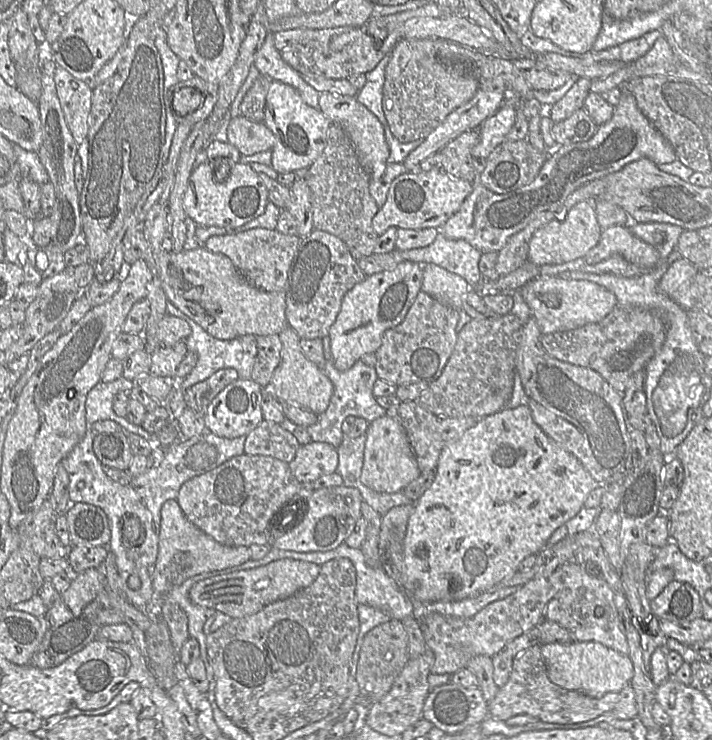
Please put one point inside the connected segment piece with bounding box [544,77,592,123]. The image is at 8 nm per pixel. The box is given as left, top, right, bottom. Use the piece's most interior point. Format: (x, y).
(573, 100)

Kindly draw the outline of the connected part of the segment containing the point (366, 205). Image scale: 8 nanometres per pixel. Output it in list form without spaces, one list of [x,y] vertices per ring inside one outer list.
[[[330,125],[325,148],[307,169],[305,180],[311,194],[314,229],[340,238],[356,261],[373,254],[379,235],[372,227],[372,219],[379,206],[369,191],[371,177],[360,163],[351,139],[341,126]]]

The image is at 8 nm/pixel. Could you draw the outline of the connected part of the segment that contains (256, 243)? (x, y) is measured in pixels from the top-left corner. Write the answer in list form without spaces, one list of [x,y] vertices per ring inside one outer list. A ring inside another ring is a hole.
[[[254,228],[234,234],[214,235],[206,240],[204,247],[231,259],[237,270],[254,287],[267,291],[285,291],[288,273],[298,249],[299,235],[285,235],[277,230]]]

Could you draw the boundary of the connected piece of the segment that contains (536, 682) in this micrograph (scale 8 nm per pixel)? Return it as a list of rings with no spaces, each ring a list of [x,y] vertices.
[[[533,645],[514,657],[507,683],[487,703],[491,718],[506,721],[516,715],[530,715],[542,722],[572,724],[592,720],[612,711],[619,701],[618,692],[609,692],[601,698],[589,697],[581,692],[564,689],[554,684],[547,675],[541,645]]]

